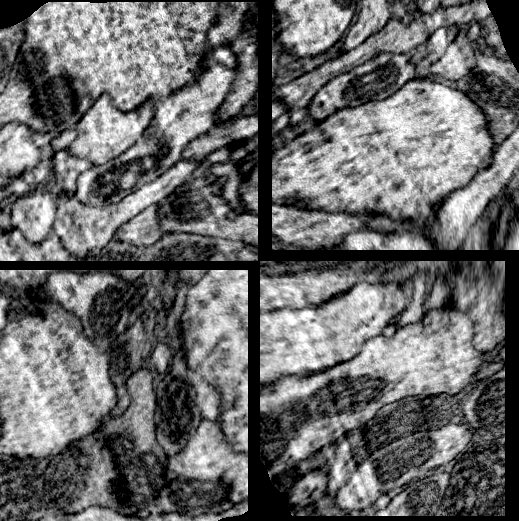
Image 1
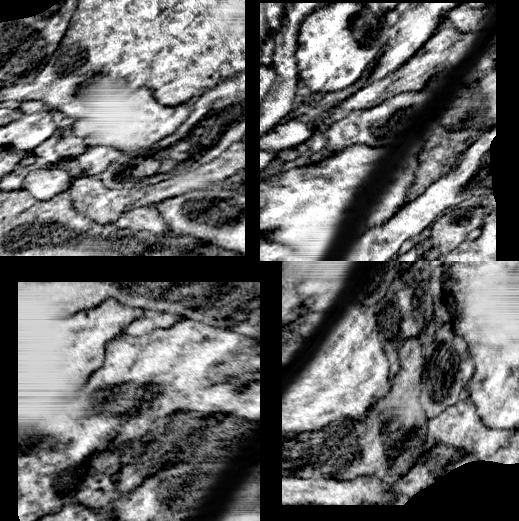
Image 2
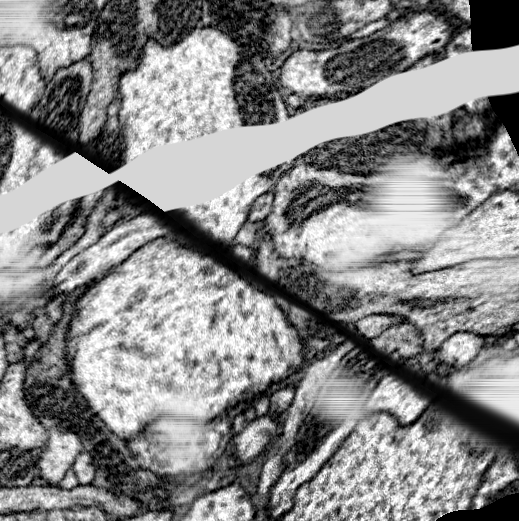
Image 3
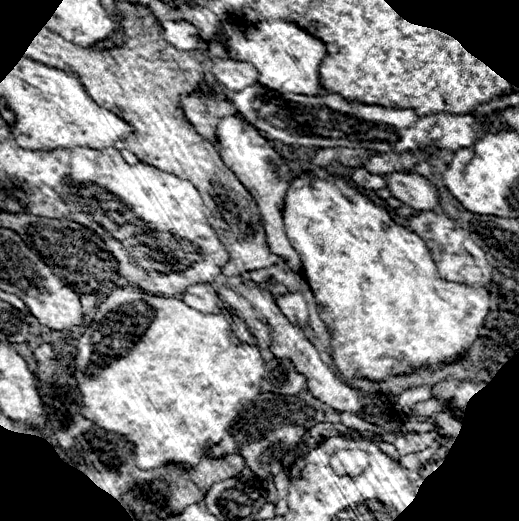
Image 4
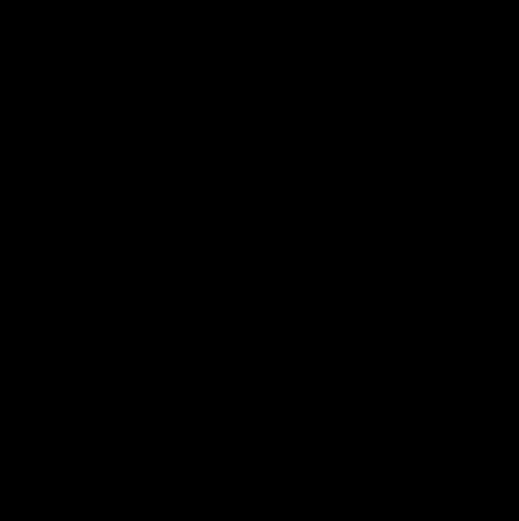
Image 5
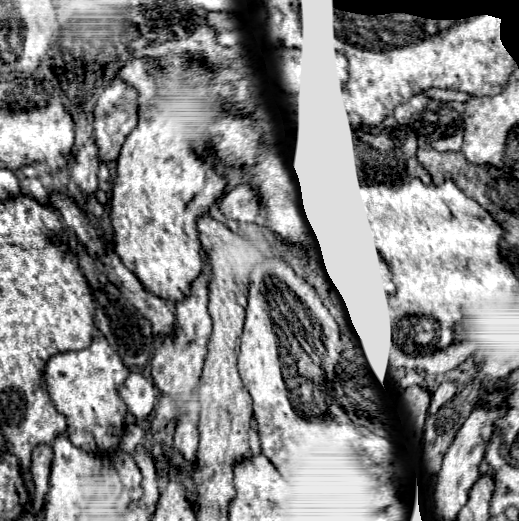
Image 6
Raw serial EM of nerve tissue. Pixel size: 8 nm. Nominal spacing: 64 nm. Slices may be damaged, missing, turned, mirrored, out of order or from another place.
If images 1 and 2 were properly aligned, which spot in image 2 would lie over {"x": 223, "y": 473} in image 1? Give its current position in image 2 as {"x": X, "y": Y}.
{"x": 476, "y": 444}

